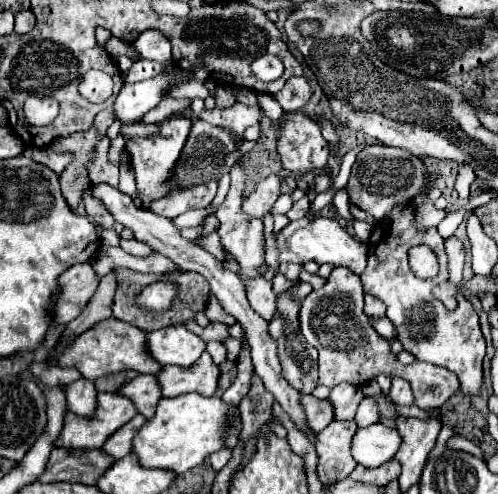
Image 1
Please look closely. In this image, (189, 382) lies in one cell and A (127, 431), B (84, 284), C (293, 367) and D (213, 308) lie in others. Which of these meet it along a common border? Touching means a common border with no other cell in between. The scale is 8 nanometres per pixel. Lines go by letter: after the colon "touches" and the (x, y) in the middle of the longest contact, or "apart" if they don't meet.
A: apart
B: apart
C: apart
D: apart

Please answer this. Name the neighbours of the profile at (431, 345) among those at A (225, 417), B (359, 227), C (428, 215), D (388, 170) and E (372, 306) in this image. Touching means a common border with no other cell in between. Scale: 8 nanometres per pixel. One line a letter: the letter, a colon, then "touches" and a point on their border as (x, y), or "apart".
A: apart
B: touches (370, 235)
C: touches (415, 226)
D: touches (391, 210)
E: touches (379, 299)

